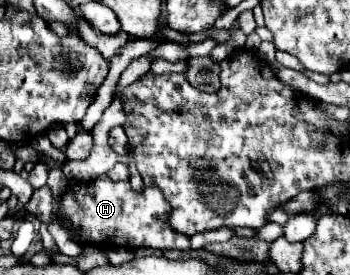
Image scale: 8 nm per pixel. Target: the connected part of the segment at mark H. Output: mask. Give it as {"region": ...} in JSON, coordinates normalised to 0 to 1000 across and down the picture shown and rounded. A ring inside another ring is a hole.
{"region":[[[283,640],[260,662],[203,662],[197,691],[174,705],[174,720],[146,727],[146,684],[123,676],[94,698],[89,727],[71,749],[77,778],[94,778],[117,815],[140,822],[146,800],[163,800],[174,822],[186,822],[197,844],[209,844],[231,880],[266,887],[271,873],[289,895],[334,902],[391,902],[391,895],[426,895],[426,902],[460,902],[460,909],[546,909],[540,858],[506,851],[483,815],[489,749],[431,698],[426,684],[409,684],[403,698],[380,691],[369,662],[323,662],[311,640]]]}

